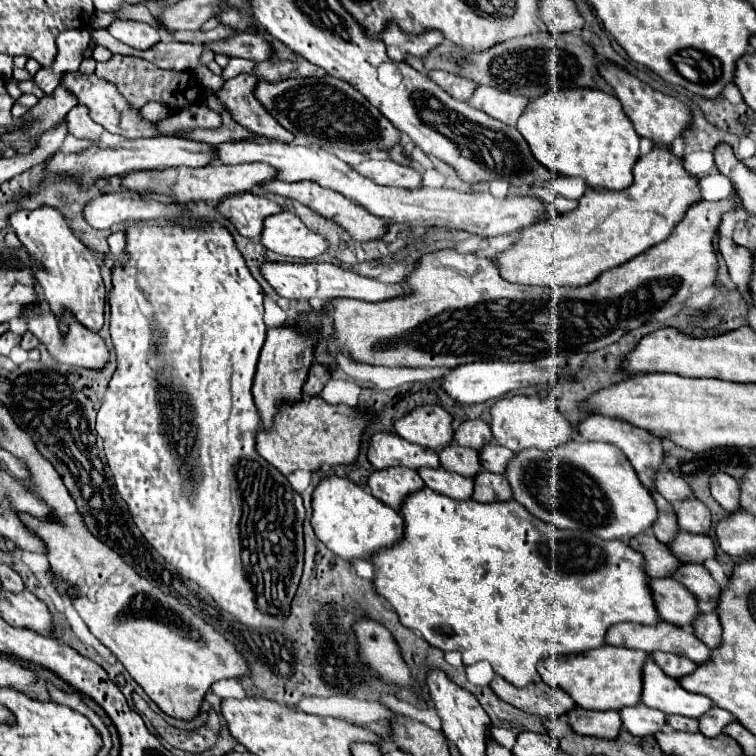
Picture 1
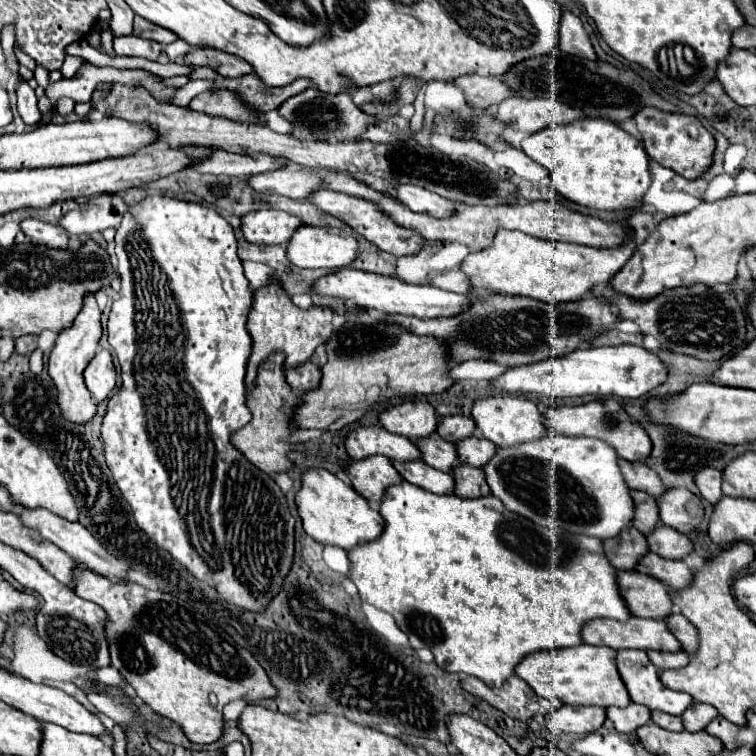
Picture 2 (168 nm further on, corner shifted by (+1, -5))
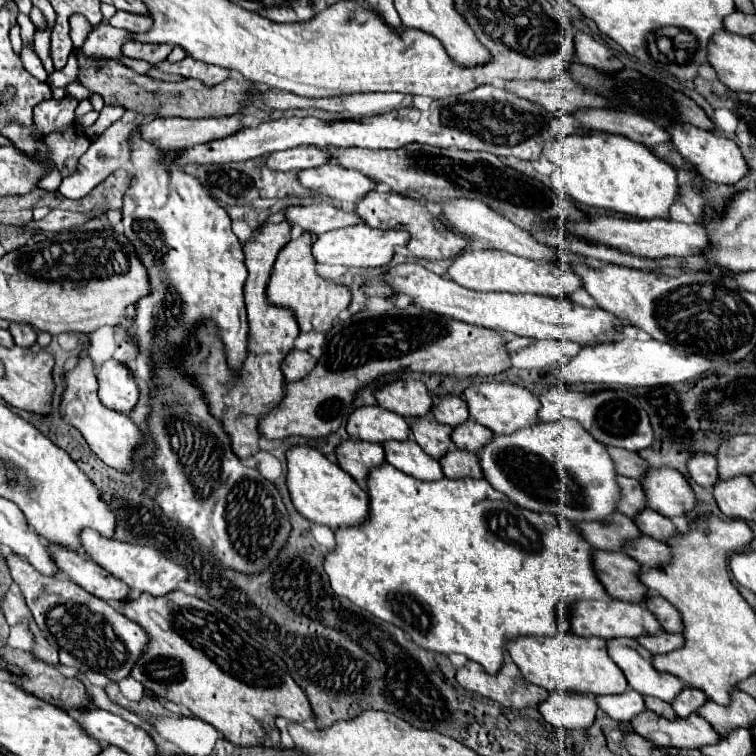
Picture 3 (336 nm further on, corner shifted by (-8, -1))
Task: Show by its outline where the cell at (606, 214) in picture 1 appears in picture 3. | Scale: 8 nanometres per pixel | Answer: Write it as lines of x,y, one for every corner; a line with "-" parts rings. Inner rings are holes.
466,250
452,262
448,274
456,284
482,292
530,292
566,298
570,292
580,288
580,278
576,278
576,274
556,270
556,266
544,266
544,262
532,262
514,254
506,254
504,250

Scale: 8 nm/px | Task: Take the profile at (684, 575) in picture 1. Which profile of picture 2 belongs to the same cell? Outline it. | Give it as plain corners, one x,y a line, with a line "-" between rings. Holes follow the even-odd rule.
649,552
645,558
641,558
637,570
665,582
665,586
671,590
683,590
683,588
691,586
691,580
695,576
695,572
685,562
663,560
653,552

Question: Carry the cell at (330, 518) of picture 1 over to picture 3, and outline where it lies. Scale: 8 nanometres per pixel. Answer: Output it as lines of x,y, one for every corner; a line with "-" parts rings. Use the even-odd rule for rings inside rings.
292,446
286,452
286,460
288,460
286,486
290,490
294,508
304,518
316,524
324,524
332,530
340,526
356,526
364,522
364,516
368,516
366,490
360,488
344,470
340,470
324,454
320,454
310,446

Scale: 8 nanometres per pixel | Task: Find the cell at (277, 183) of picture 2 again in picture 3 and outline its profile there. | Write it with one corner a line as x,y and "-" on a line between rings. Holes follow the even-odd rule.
330,162
330,166
302,170
298,172
298,178
308,190
320,192
322,196
328,196
346,208
354,208
360,198
376,190
376,182
372,178
334,162

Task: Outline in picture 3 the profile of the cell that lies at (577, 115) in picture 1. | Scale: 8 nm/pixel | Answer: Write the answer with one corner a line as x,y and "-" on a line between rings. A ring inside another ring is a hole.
592,132
584,138
574,134
548,144
544,158
562,170
564,190
578,204
628,214
640,220
670,220
670,208
678,198
676,170
654,156
644,144
604,132

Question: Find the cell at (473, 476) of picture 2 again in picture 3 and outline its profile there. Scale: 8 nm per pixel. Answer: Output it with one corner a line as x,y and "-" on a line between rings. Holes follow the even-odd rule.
448,450
442,458
440,458
440,466
444,476
448,478
482,478
480,476
480,464
474,452
466,452
466,450

